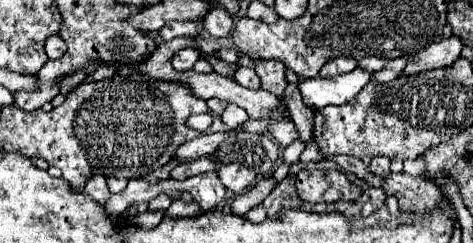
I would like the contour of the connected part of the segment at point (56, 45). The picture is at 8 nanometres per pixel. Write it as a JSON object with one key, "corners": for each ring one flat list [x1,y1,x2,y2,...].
{"corners":[[54,35,46,41,46,53,50,59,60,59,66,53,66,43,58,35]]}

